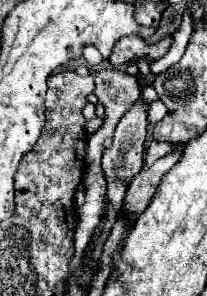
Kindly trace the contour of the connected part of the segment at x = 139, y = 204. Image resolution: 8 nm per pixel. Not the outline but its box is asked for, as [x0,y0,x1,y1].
[117,143,185,225]

